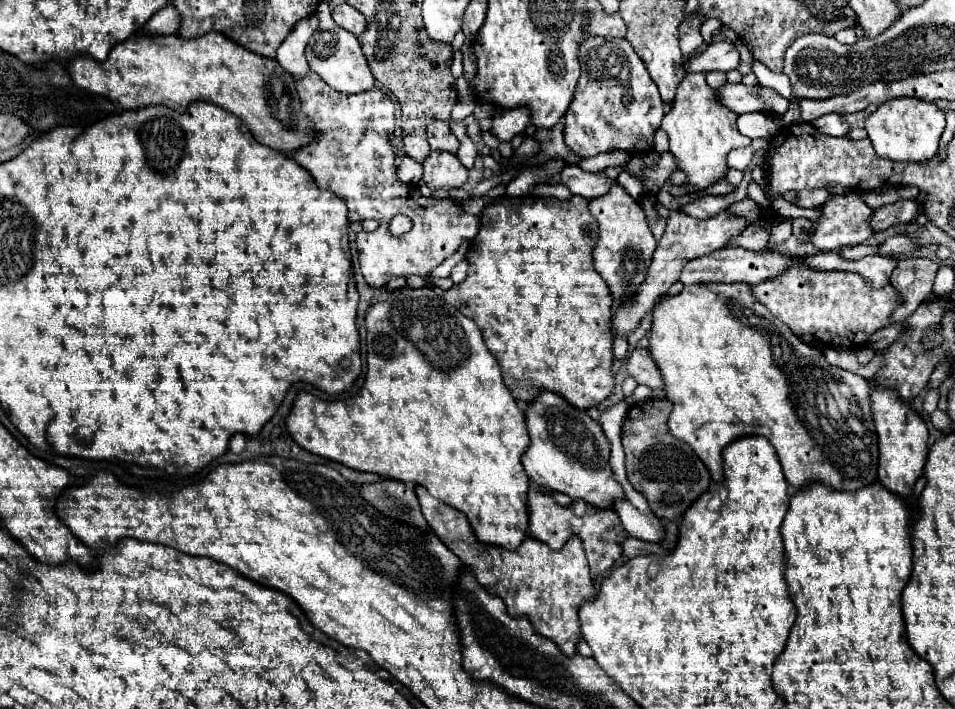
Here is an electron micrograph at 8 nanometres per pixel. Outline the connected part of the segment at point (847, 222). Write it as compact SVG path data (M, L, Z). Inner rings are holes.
M851 192L845 196L833 196L823 204L825 212L815 222L813 246L821 252L839 252L847 246L863 244L873 236L873 230L865 220L873 212L865 200Z

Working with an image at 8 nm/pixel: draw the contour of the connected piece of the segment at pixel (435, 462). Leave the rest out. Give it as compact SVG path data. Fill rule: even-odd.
M423 286L417 290L409 290L407 288L399 288L393 290L393 294L387 300L375 302L371 308L367 308L365 312L365 326L367 326L367 376L365 376L365 384L363 388L345 400L319 400L309 392L299 392L289 416L285 418L287 430L293 436L293 440L313 452L319 454L323 458L341 462L353 470L361 470L361 472L373 472L379 476L389 476L401 482L413 482L413 484L421 484L429 490L431 496L443 500L445 504L461 510L469 522L471 528L475 530L477 540L481 542L491 542L491 544L501 544L505 548L517 548L521 544L521 540L525 540L527 532L527 514L525 514L525 496L527 496L527 488L529 488L529 478L525 476L525 470L521 468L521 452L525 450L525 444L529 444L529 436L527 436L527 428L525 428L525 416L521 406L517 404L517 400L509 394L507 386L503 384L501 378L501 368L497 364L497 360L493 358L493 354L489 354L489 350L483 344L483 336L481 330L477 328L475 322L471 322L467 316L463 316L457 308L453 308L451 304L445 304L443 298L439 298L431 286Z

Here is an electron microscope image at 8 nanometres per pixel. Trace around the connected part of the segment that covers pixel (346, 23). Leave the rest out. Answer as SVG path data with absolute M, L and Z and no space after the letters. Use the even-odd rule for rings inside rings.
M339 4L339 6L335 6L335 8L333 8L333 20L335 20L341 28L353 32L355 36L361 36L361 34L365 32L365 24L367 24L365 16L363 16L361 12L357 12L357 10L355 10L353 6L349 6L349 4Z

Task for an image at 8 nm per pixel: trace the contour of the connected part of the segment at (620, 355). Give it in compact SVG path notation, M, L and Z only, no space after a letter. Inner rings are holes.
M616 337L613 343L614 360L623 359L628 355L629 345L627 339Z

